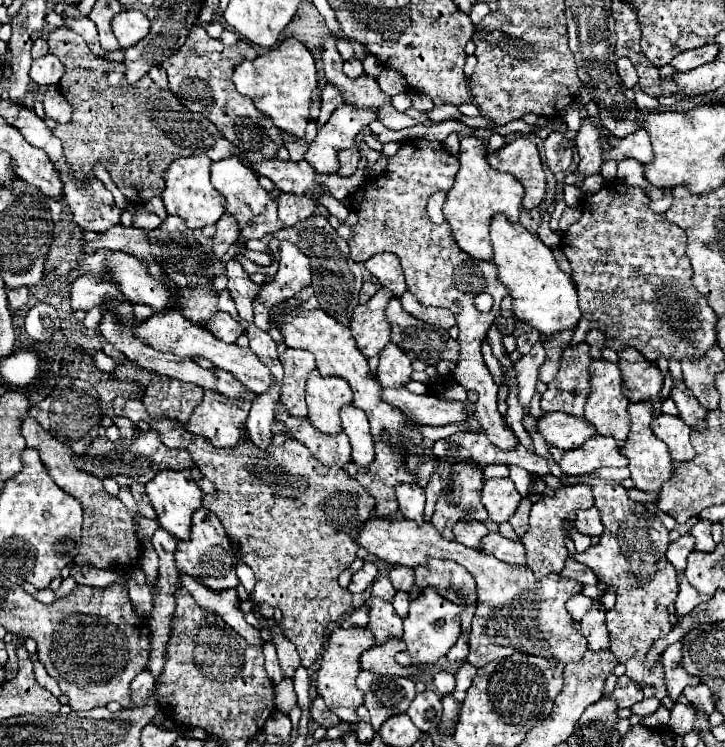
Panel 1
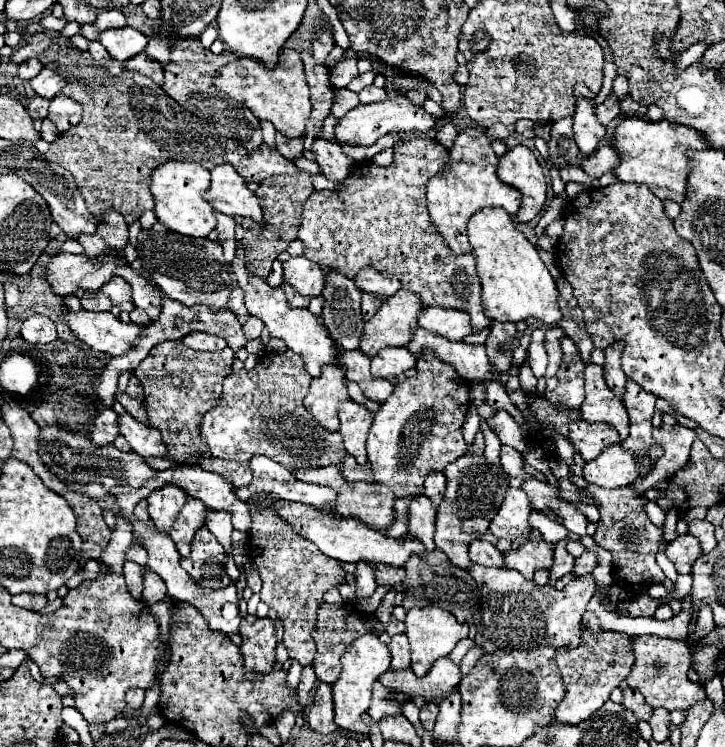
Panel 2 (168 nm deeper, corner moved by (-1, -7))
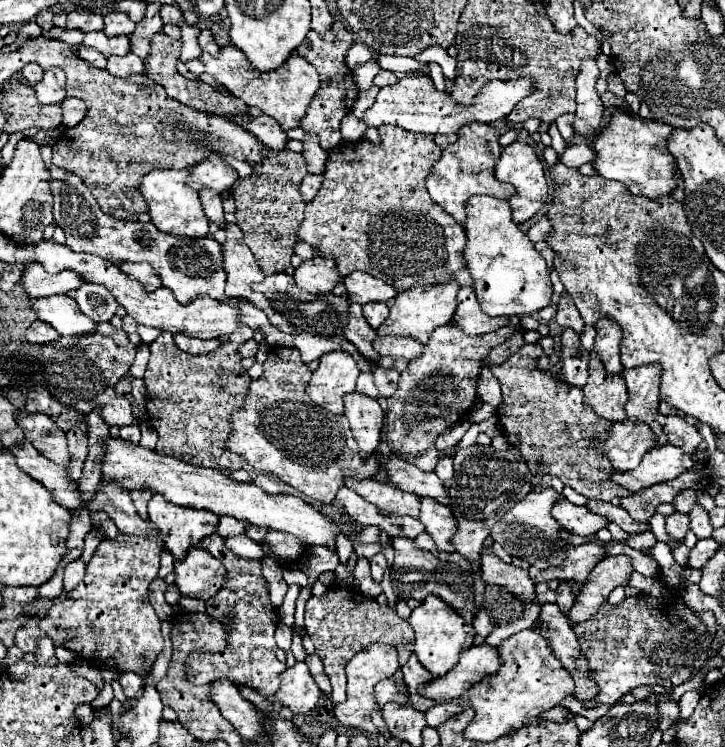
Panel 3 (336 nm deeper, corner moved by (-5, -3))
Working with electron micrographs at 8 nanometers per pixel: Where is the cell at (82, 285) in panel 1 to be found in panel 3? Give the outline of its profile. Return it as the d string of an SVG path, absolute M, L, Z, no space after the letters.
M124 262L120 268L122 268L122 272L124 272L126 276L138 280L146 292L154 292L156 288L160 288L160 278L154 274L154 270L150 270L150 266Z

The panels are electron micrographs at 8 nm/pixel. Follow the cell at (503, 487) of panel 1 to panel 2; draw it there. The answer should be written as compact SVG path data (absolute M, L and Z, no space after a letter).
M508 488L506 498L494 520L490 522L490 532L496 538L506 538L514 542L516 538L530 538L528 516L534 512L528 494L522 488Z

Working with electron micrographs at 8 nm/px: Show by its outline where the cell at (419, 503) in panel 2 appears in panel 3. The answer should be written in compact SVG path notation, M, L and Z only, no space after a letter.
M422 498L420 522L424 524L426 532L434 538L438 552L454 552L454 548L450 546L450 538L454 534L456 522L448 506L440 504L434 498Z

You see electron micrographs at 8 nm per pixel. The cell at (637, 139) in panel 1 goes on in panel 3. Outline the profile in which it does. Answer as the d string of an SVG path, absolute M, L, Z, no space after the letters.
M572 144L564 150L560 160L568 168L580 168L582 164L592 164L596 160L596 152L590 144Z

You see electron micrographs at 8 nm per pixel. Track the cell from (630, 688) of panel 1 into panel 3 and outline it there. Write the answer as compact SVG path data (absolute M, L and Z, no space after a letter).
M658 702L658 730L666 730L674 722L678 722L678 704L676 702Z

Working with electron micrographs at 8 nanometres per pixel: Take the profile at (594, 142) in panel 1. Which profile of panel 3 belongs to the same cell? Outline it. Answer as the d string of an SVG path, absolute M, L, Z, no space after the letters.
M596 60L582 62L580 74L576 78L576 120L574 130L578 136L594 138L602 130L602 116L604 106L596 92L596 80L598 80L598 66Z

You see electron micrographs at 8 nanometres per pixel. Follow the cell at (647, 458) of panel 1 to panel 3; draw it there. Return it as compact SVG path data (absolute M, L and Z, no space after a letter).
M640 366L632 370L622 372L626 386L628 386L628 402L626 402L626 414L628 418L646 422L652 430L656 430L656 446L666 444L666 436L658 432L658 378L660 378L660 366Z

